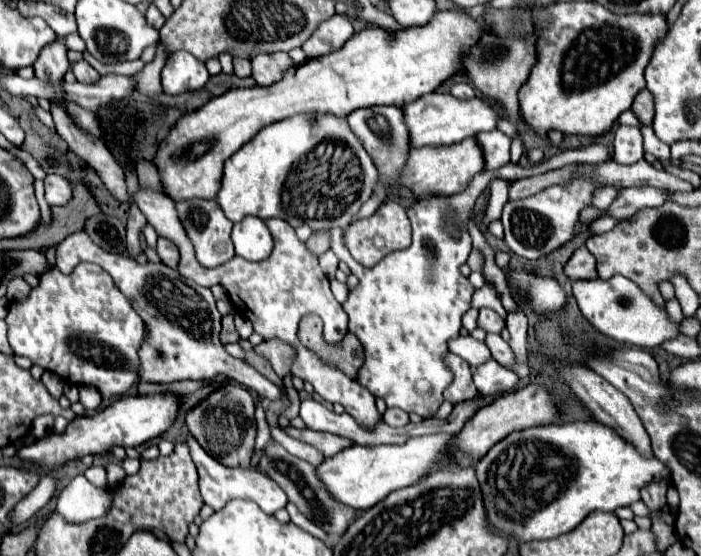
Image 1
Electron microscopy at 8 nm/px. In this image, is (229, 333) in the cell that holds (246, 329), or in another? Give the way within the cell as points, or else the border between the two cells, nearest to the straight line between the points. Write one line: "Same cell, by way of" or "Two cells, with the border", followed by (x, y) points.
Two cells, with the border (234, 312), (234, 323), (237, 327), (237, 330), (239, 331), (240, 339)

